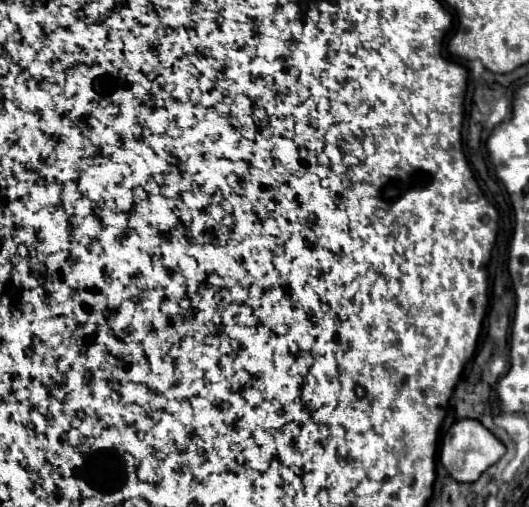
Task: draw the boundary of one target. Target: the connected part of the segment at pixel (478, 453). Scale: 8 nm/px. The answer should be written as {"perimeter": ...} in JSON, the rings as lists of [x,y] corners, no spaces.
{"perimeter":[[[461,419],[453,423],[453,427],[443,437],[441,463],[457,483],[475,483],[483,471],[487,471],[503,457],[503,453],[505,453],[505,445],[489,429],[485,429],[479,421]]]}

